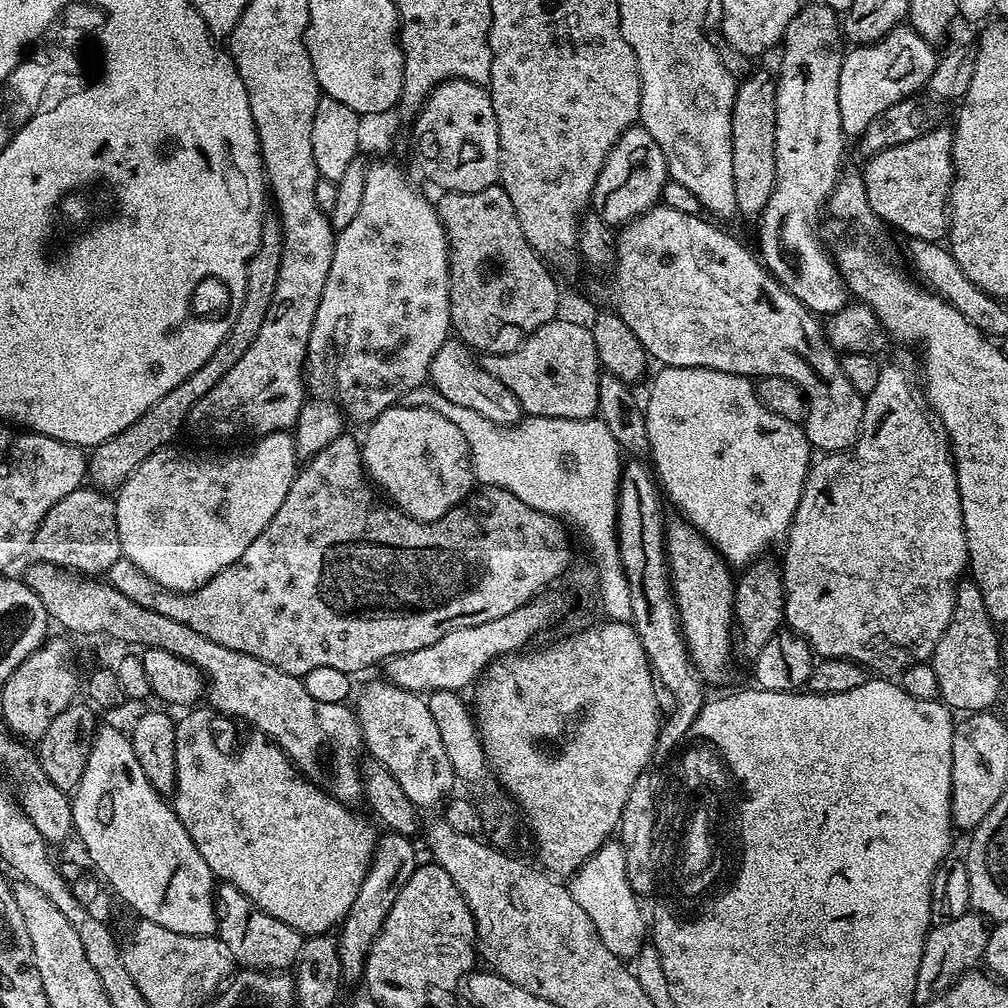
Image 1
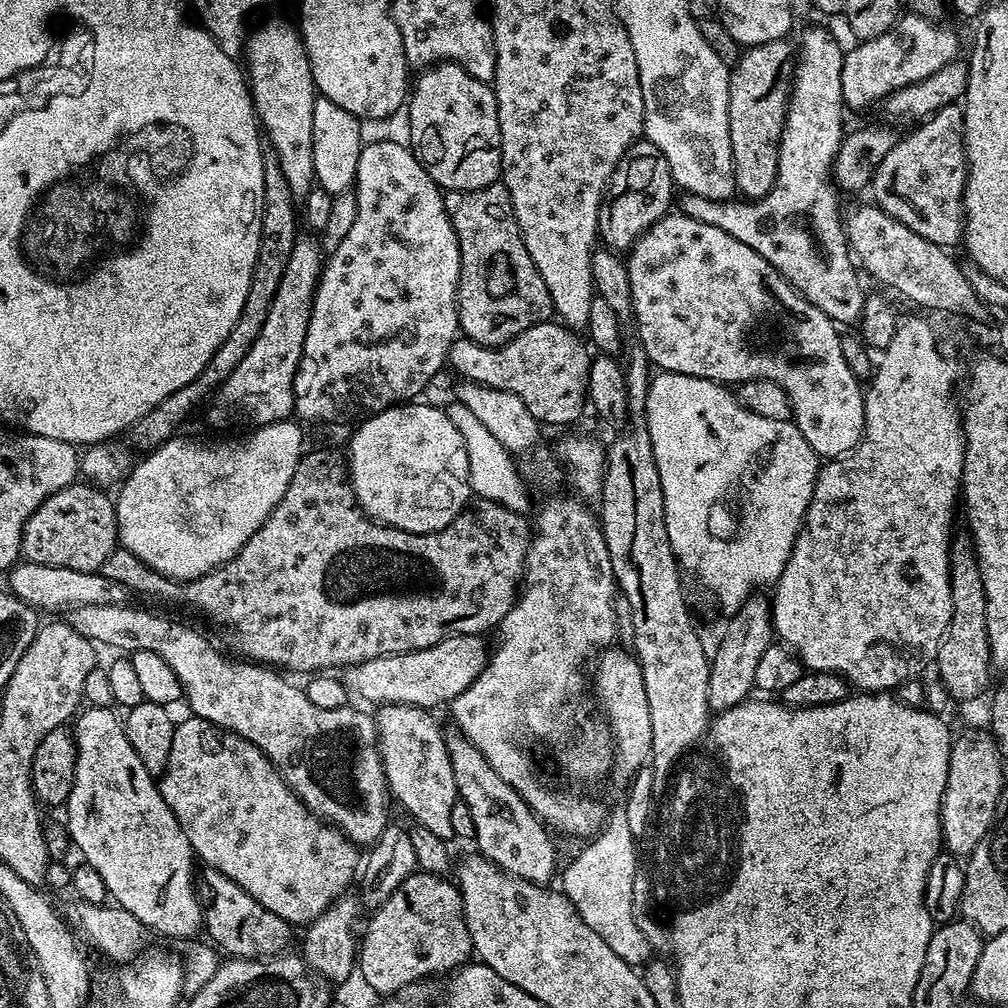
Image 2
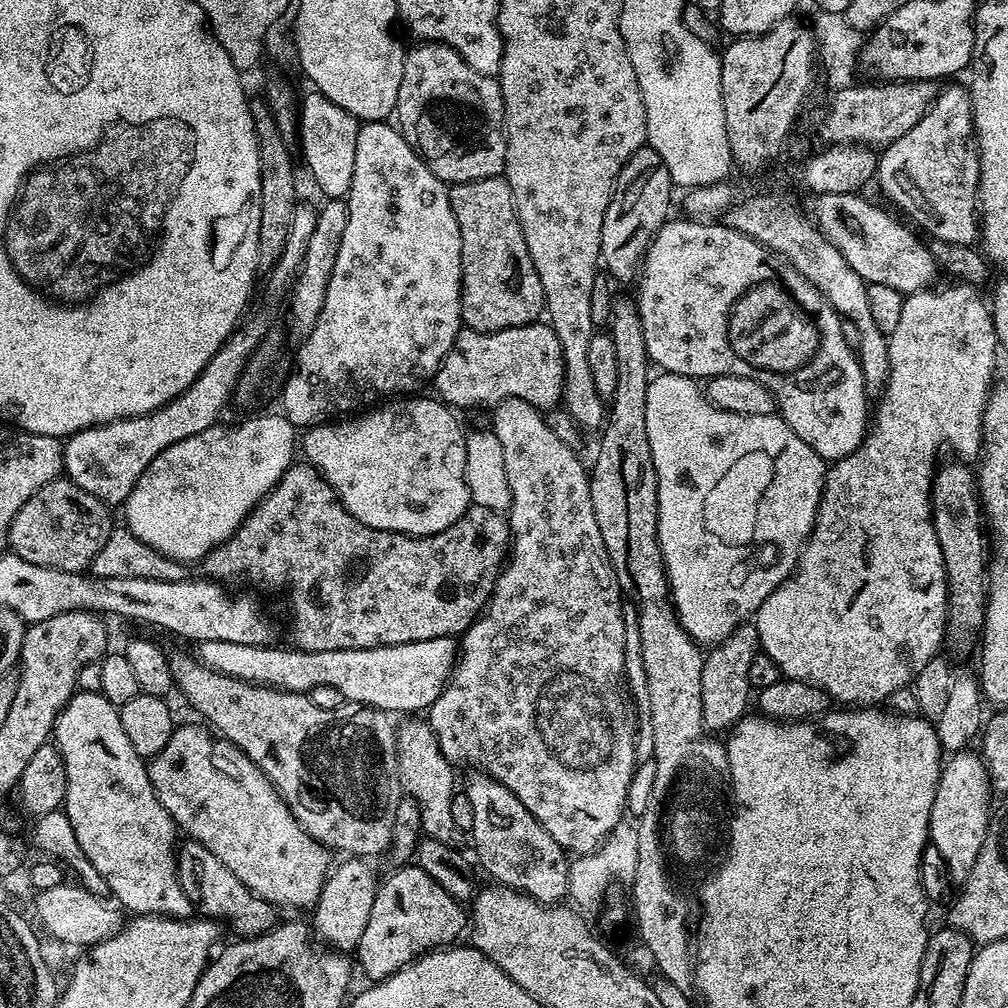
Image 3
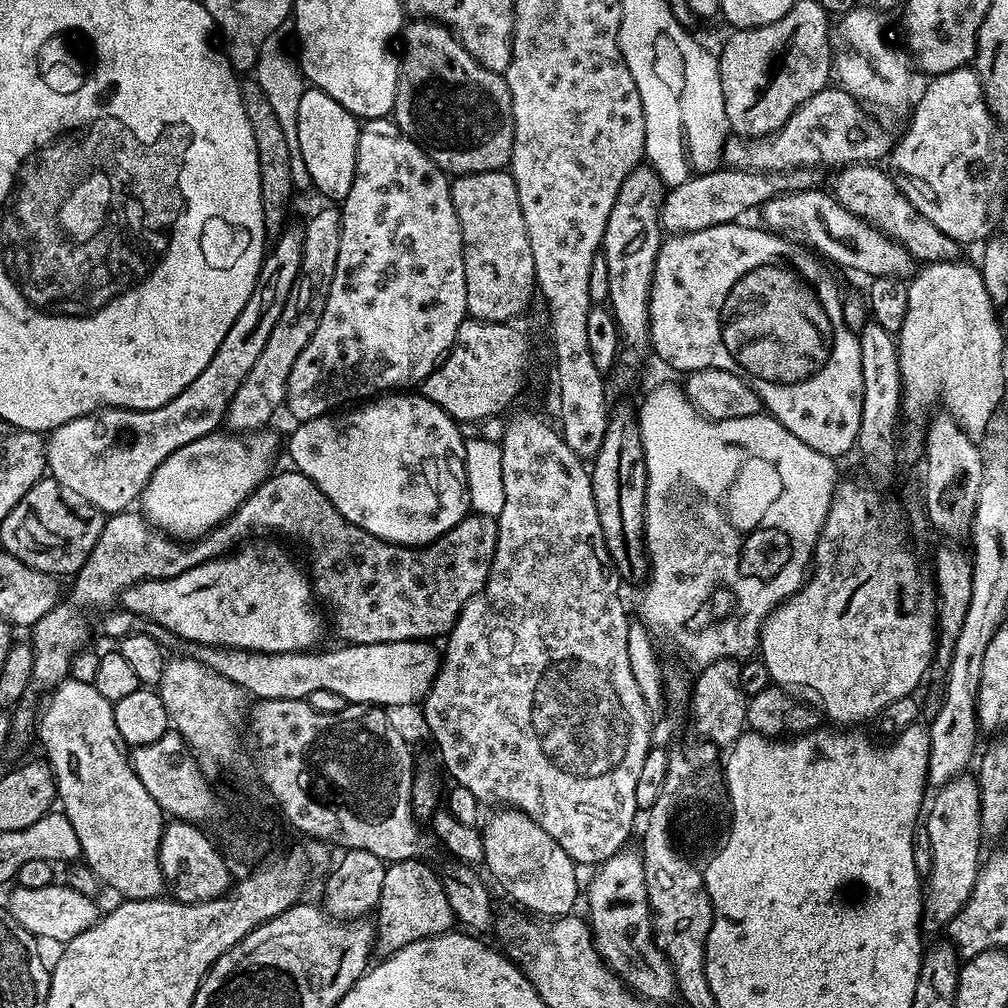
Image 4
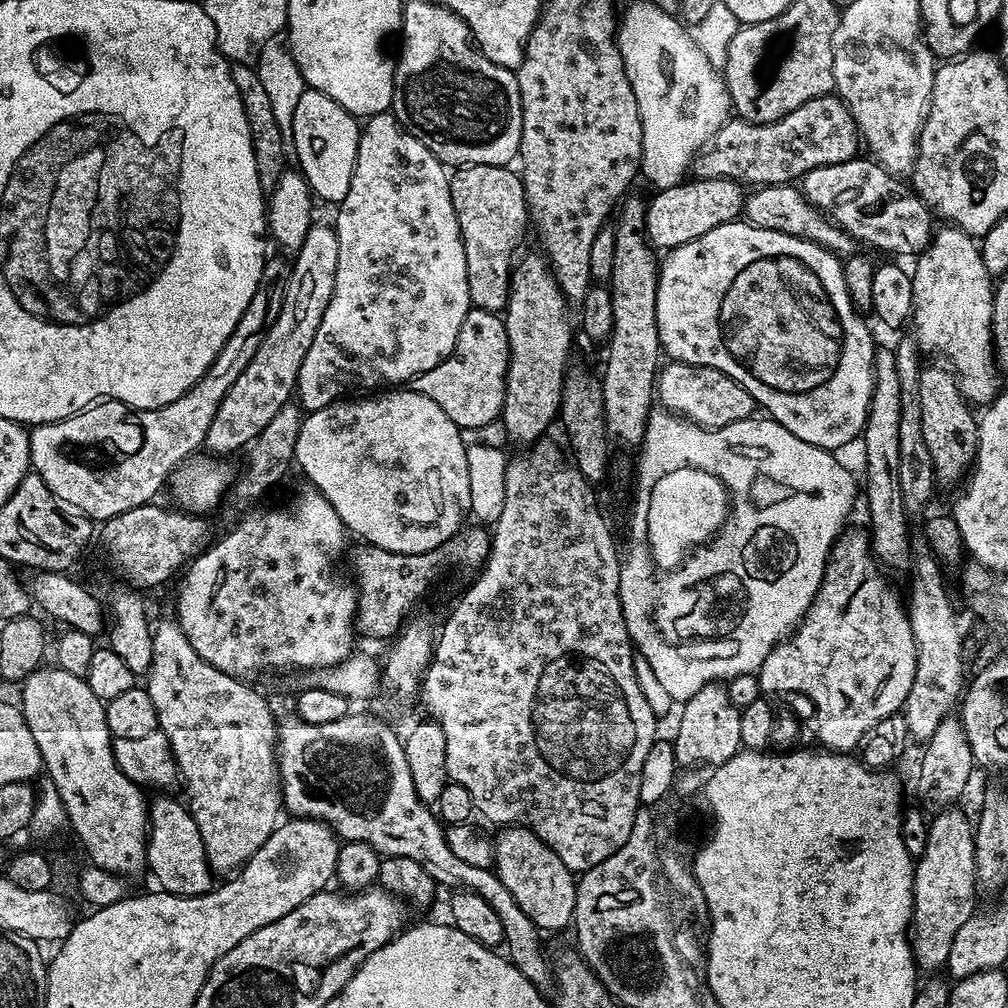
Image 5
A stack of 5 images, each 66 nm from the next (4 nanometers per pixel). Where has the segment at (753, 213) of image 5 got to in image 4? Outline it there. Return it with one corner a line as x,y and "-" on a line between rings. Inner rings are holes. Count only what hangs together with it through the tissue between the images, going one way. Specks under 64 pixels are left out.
811,188
775,196
760,205
758,215
764,219
762,224
767,231
775,232
785,240
793,241
809,250
815,250
825,261
833,260
844,268
853,268
854,271
868,276
867,278
904,278
913,271
912,255
898,241
891,240
872,224
850,214
850,210
839,204
829,191

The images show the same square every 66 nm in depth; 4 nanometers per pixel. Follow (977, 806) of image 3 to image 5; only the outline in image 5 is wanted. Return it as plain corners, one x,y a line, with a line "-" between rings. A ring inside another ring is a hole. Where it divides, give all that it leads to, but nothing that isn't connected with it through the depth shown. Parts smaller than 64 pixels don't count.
953,806
939,811
928,825
928,837
922,842
922,851
914,864
912,877
912,923
910,925
910,943
912,956
917,969
932,972
935,968
943,969
950,958
950,945
954,943
954,934
977,911
976,863
974,862
974,824
963,815
959,807

